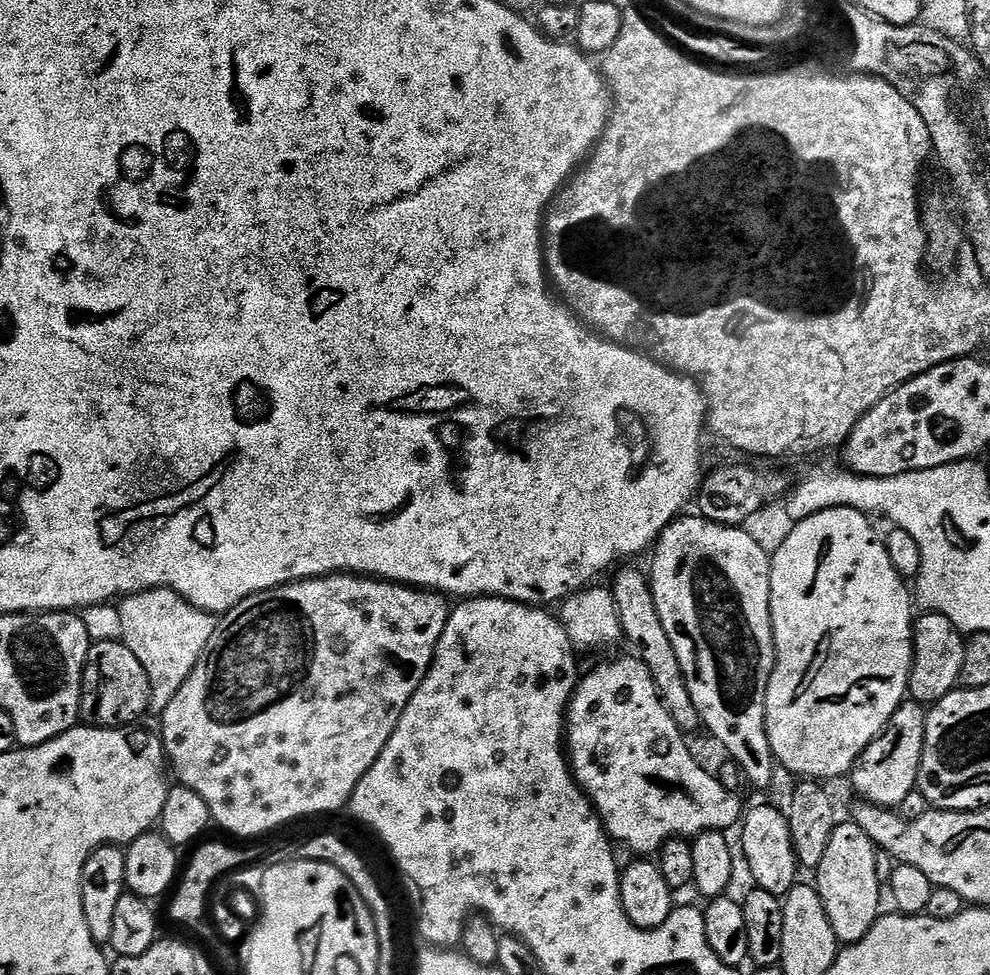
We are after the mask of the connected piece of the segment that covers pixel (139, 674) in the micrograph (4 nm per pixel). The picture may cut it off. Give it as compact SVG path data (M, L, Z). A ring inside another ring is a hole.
M120 640L93 643L84 667L84 689L80 699L83 723L97 728L127 728L149 715L151 706L150 678L131 650Z

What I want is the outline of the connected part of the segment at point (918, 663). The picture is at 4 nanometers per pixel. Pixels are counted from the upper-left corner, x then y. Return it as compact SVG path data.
M929 611L920 615L912 625L912 677L908 679L908 690L915 703L931 706L960 684L966 640L950 618Z

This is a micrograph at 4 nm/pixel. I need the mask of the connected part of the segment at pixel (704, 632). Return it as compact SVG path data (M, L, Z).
M681 515L670 525L651 549L651 590L654 605L666 636L685 676L690 698L700 715L707 735L722 742L729 757L743 772L743 779L756 788L768 788L778 773L766 734L766 686L776 661L772 641L770 574L772 562L743 526L718 524L703 515Z

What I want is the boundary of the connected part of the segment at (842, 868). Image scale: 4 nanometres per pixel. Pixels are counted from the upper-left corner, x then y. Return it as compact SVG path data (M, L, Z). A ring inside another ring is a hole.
M844 822L837 823L834 834L830 834L830 846L826 846L826 854L822 854L822 862L814 870L814 876L816 876L816 880L814 879L814 887L816 892L822 898L822 906L826 906L826 914L830 918L830 926L834 926L834 934L836 935L837 941L844 946L858 942L862 938L866 938L866 934L874 926L874 922L880 919L882 915L882 909L880 909L880 888L882 892L882 876L880 880L880 864L876 861L876 856L878 857L878 849L876 845L872 843L871 838L866 835L866 833L862 831L857 824L854 822L847 823L848 824L844 824Z

